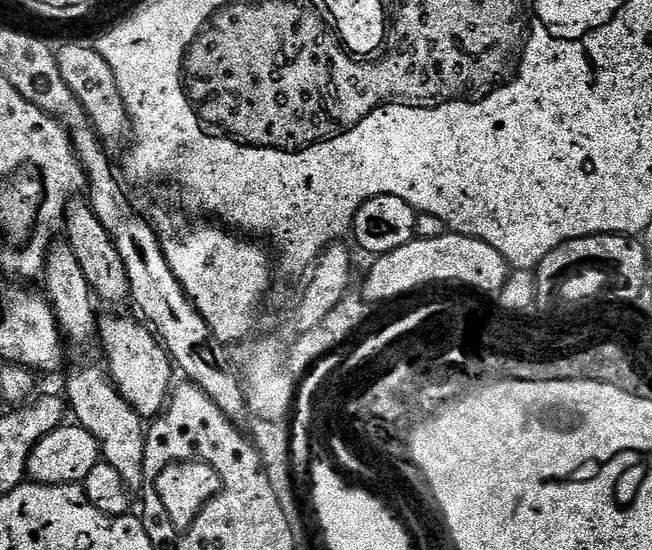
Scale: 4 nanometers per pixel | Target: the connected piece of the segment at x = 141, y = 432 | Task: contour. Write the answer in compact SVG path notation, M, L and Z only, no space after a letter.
M92 364L89 368L80 368L68 380L68 392L66 391L66 404L74 415L75 423L85 428L90 434L94 434L96 441L100 443L100 454L103 463L114 466L118 474L122 474L125 484L129 489L140 490L144 487L144 455L146 454L146 424L136 407L116 388L116 383L108 375L103 367Z

